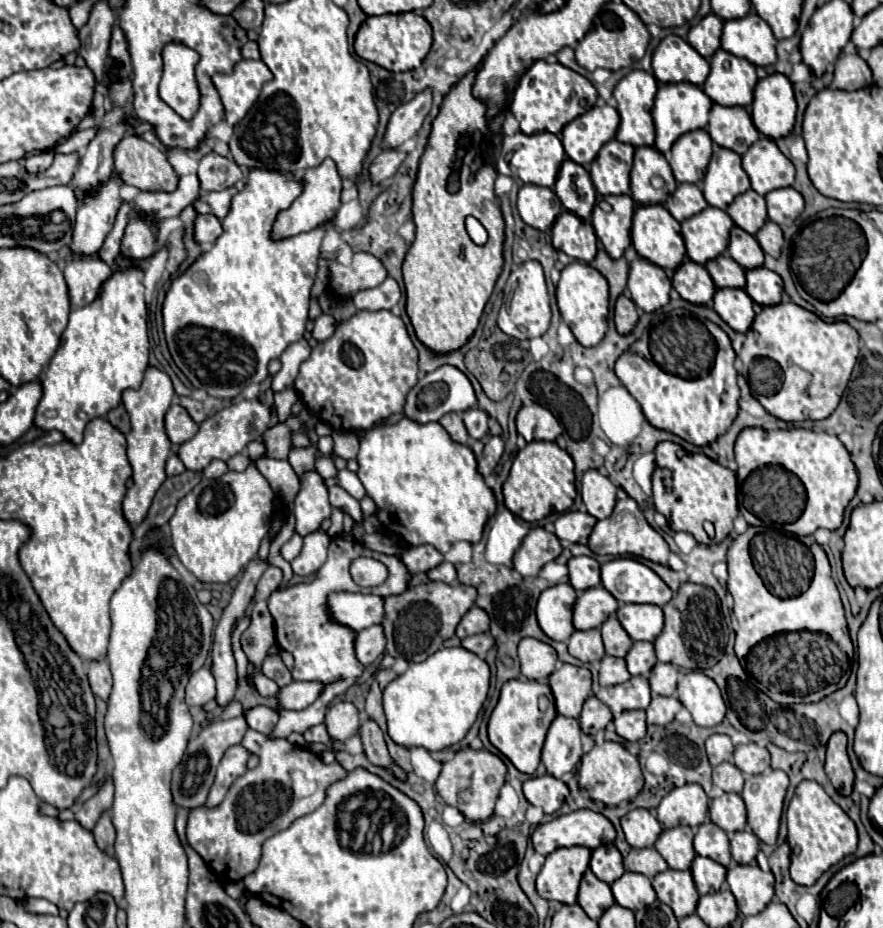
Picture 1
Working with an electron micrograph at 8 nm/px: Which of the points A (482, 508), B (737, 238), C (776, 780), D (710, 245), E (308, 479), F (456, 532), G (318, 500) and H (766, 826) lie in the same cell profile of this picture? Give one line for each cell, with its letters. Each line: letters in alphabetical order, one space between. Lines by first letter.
A F
B
C H
D
E G

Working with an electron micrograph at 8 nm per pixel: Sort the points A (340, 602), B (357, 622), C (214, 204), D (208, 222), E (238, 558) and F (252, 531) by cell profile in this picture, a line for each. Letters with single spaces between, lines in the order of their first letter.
A B
C
D
E F

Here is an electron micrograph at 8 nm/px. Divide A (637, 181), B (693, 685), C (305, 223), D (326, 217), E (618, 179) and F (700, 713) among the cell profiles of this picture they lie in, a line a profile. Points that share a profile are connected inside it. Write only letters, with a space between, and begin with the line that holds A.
A
B F
C D
E

